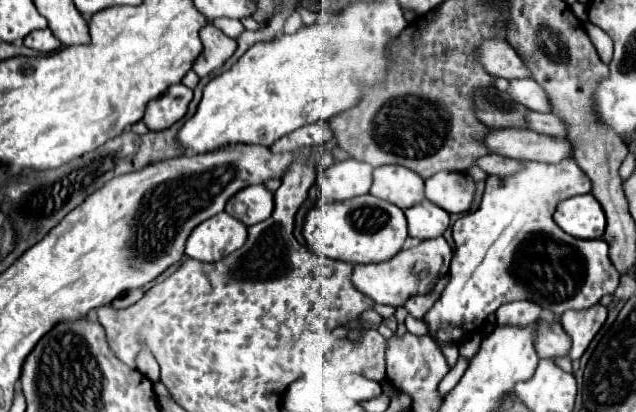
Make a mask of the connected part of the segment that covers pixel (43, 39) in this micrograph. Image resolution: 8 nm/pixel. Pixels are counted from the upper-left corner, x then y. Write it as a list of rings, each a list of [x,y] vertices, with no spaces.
[[[43,28],[43,30],[33,30],[25,38],[25,46],[39,50],[39,52],[55,52],[57,48],[61,48],[61,42],[53,36],[53,32],[49,28]]]

